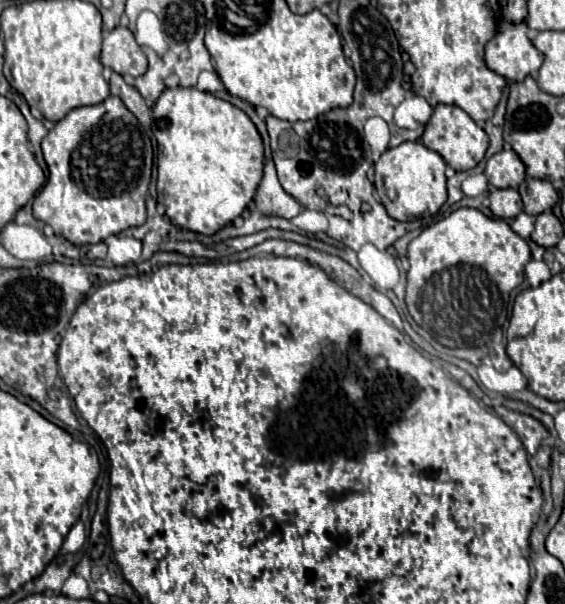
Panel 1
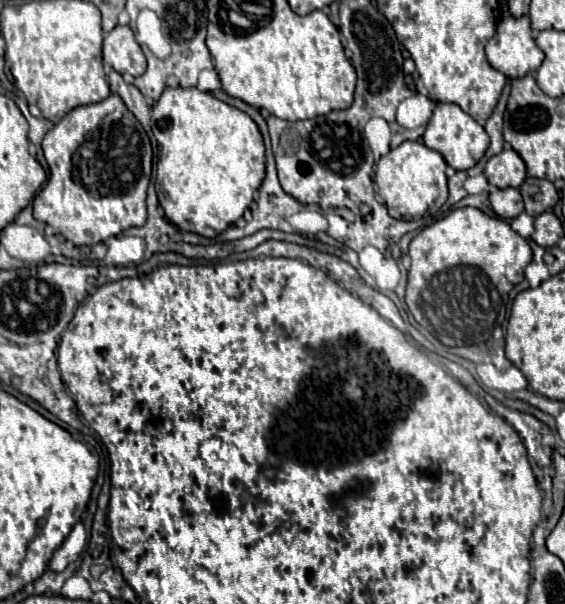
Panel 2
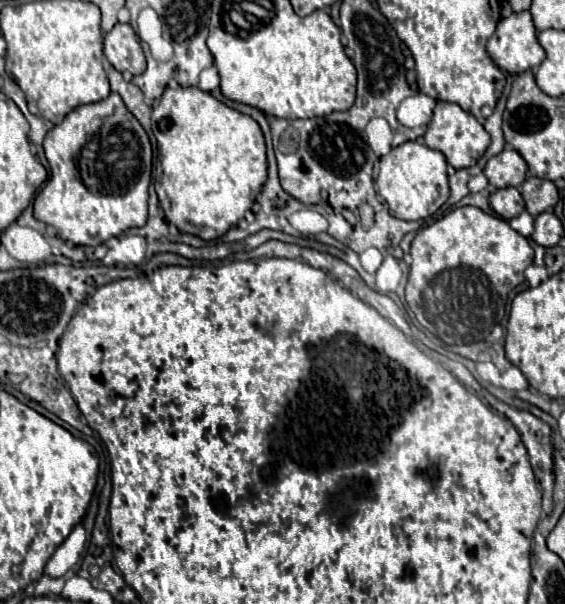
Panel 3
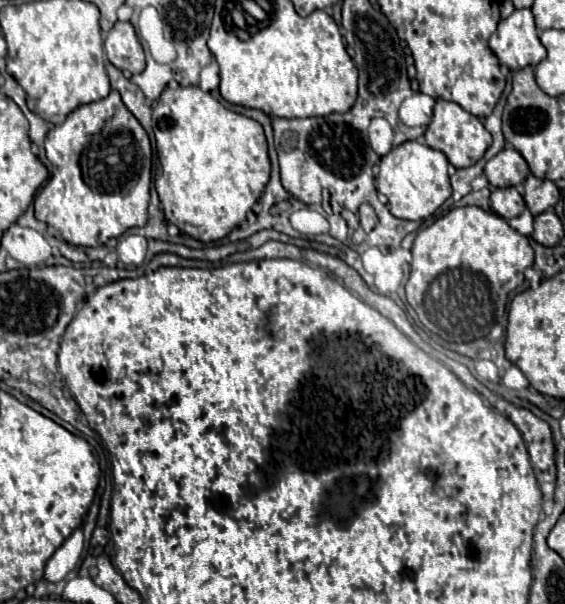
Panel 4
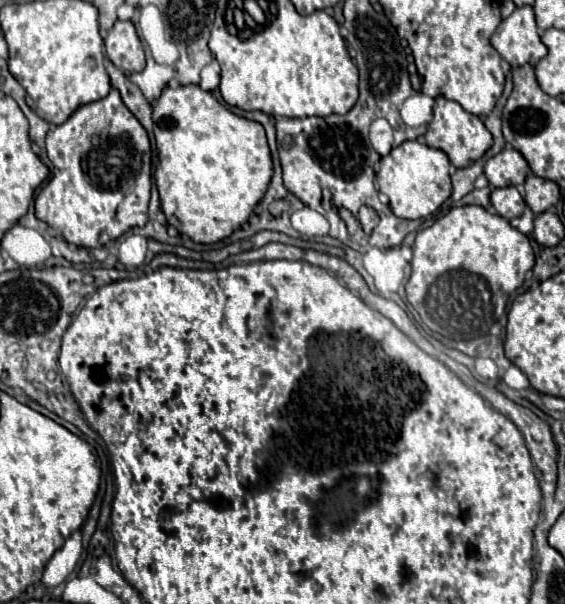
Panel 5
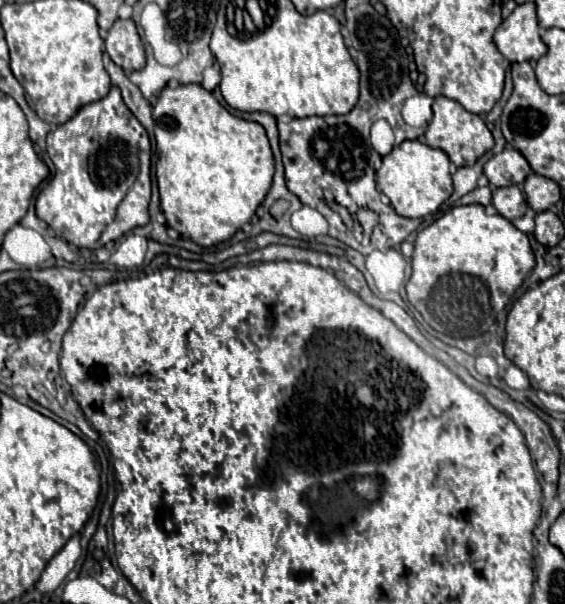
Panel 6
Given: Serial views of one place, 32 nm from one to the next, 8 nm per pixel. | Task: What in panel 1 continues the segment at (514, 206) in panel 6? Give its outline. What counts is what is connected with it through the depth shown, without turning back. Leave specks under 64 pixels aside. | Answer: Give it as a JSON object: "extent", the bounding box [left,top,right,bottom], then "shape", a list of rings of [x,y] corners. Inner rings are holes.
{"extent":[488,188,522,220],"shape":[[[494,188],[494,190],[490,190],[488,198],[490,198],[490,210],[498,218],[510,220],[510,218],[516,218],[522,212],[520,194],[512,188],[506,188],[506,190],[496,190]]]}

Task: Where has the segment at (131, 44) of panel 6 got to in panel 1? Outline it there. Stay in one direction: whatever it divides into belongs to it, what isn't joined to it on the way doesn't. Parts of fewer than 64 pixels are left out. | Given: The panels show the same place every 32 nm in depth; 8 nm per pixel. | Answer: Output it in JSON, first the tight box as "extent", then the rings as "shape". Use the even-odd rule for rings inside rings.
{"extent":[100,26,148,78],"shape":[[[116,26],[112,32],[108,32],[104,36],[100,62],[102,62],[102,66],[112,68],[114,72],[118,72],[122,76],[130,74],[134,78],[142,76],[148,68],[146,54],[136,44],[134,34],[124,26]]]}

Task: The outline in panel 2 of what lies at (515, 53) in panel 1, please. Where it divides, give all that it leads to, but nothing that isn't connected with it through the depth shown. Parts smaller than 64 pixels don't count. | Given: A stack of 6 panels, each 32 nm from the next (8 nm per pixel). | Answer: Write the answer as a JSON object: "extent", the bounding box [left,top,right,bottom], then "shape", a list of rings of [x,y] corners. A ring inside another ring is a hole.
{"extent":[486,16,544,78],"shape":[[[528,16],[502,18],[496,28],[496,34],[486,44],[486,58],[488,58],[490,66],[496,68],[498,72],[502,72],[506,78],[524,78],[526,74],[534,72],[542,64],[544,52],[534,44]]]}

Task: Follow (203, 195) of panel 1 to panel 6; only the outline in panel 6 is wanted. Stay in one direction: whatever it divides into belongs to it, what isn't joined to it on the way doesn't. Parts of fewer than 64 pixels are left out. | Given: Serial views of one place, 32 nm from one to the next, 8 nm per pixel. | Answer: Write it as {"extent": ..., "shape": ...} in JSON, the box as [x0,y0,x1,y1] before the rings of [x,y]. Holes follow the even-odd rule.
{"extent":[152,84,274,246],"shape":[[[186,84],[178,88],[166,86],[154,104],[152,116],[156,122],[154,134],[158,148],[156,180],[160,188],[160,206],[168,226],[200,246],[214,246],[232,238],[232,234],[252,218],[272,184],[274,156],[264,128],[258,122],[248,122],[230,114],[200,84]]]}

